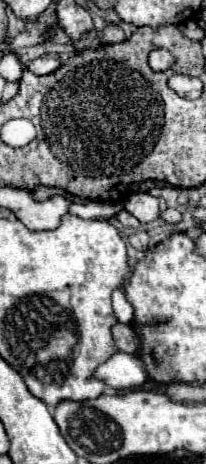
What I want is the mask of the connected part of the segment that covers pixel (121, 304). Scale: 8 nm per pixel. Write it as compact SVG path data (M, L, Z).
M121 288L113 292L113 310L115 310L115 316L117 316L119 322L123 322L123 324L133 322L135 308L131 306L131 302L127 300L127 296L125 296L125 292Z

